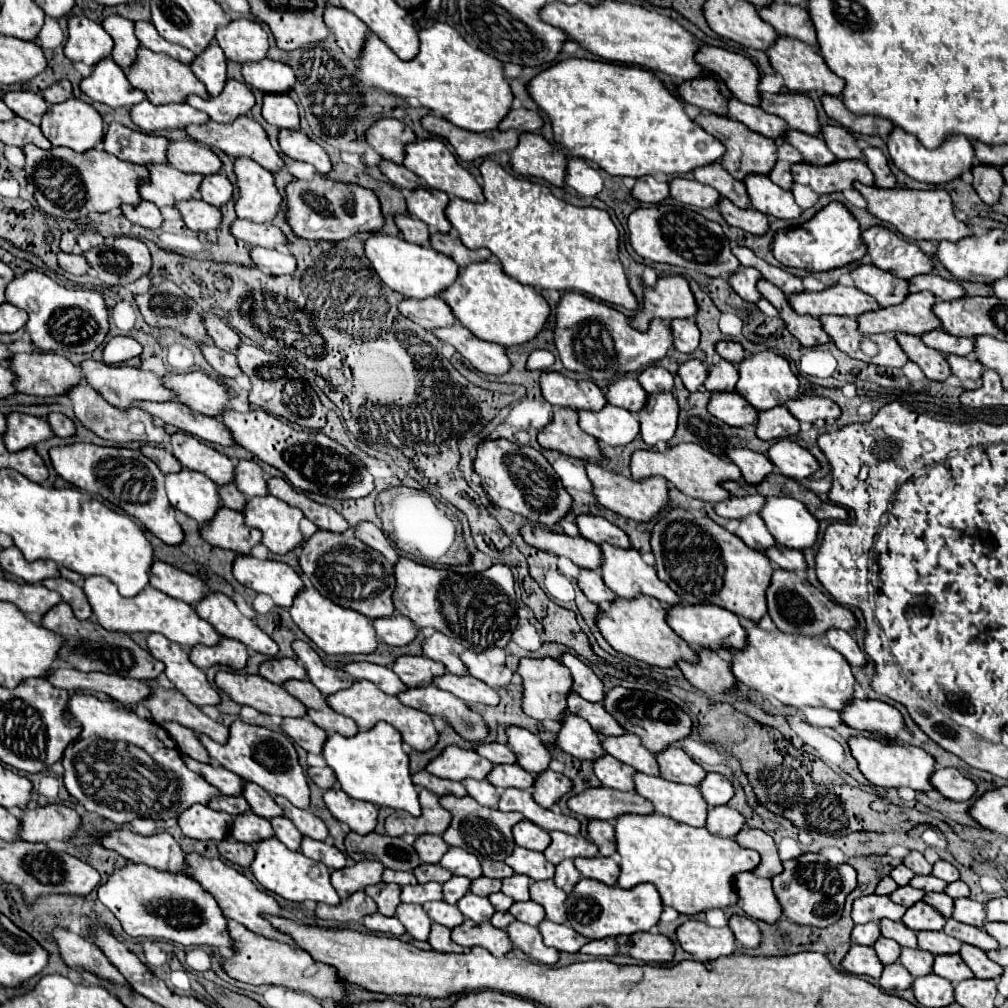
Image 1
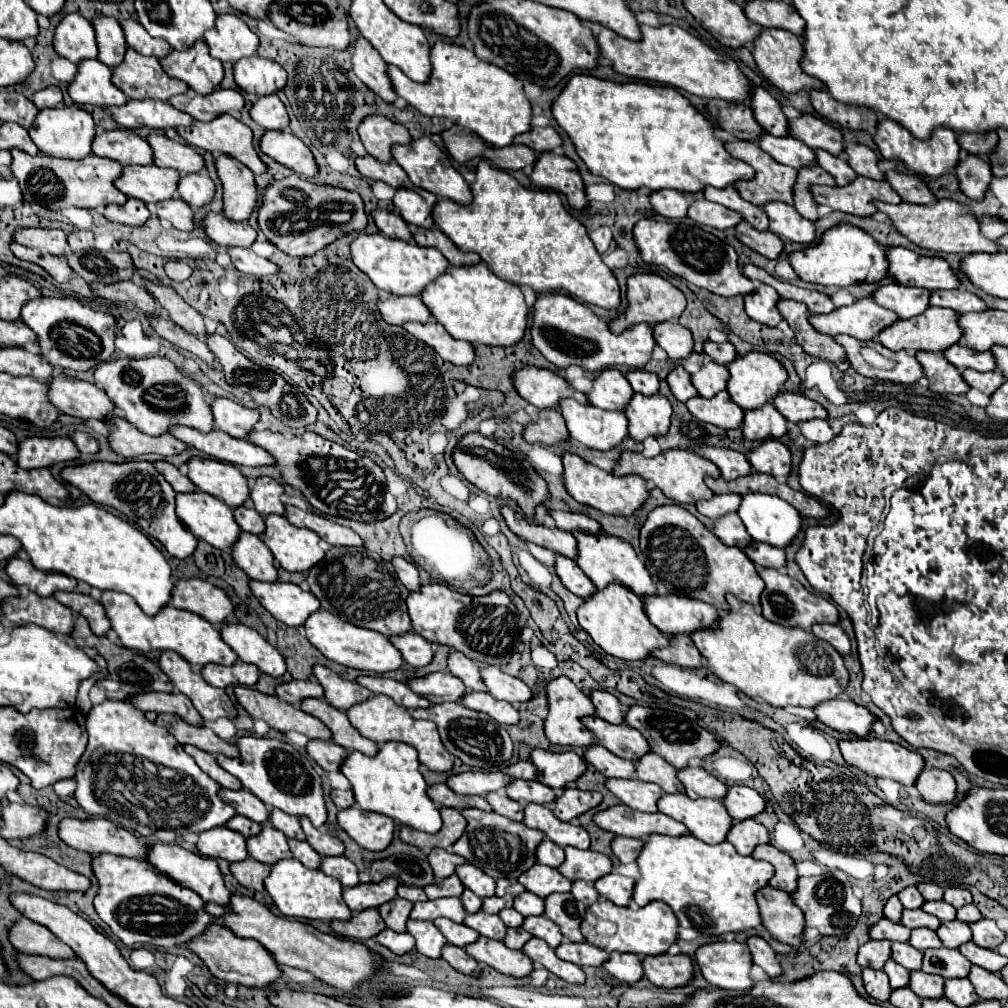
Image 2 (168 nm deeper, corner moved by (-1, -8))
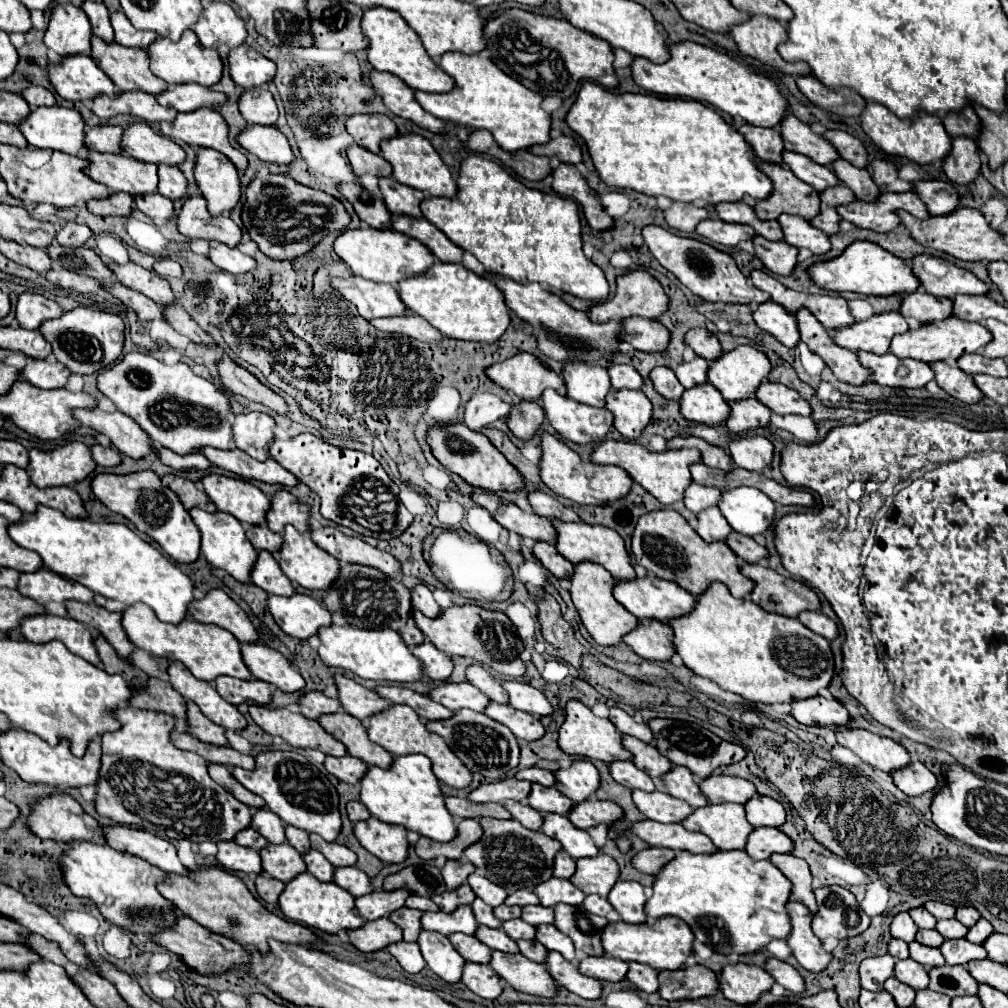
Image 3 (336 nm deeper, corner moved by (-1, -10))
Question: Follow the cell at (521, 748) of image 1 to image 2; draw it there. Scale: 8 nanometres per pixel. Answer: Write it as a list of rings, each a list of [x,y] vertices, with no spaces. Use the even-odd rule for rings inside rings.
[[[532,750],[532,762],[538,768],[538,778],[542,784],[564,790],[570,782],[576,782],[586,772],[586,762],[576,752],[546,752]]]

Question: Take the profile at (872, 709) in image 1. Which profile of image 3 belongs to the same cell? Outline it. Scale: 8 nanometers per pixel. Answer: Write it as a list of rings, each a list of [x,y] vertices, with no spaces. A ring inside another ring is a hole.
[[[814,696],[792,702],[792,716],[806,726],[848,726],[850,714],[842,702],[832,696]]]

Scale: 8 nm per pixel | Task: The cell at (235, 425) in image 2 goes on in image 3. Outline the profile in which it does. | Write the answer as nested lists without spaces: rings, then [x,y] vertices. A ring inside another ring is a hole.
[[[264,412],[238,414],[232,424],[232,436],[234,436],[236,448],[244,450],[256,460],[266,460],[268,444],[274,440],[272,426],[274,426],[274,420]]]

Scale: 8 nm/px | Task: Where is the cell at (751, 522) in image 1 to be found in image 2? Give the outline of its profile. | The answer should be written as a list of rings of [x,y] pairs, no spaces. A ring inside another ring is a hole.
[[[724,514],[724,518],[714,520],[714,530],[712,532],[726,546],[744,548],[752,542],[752,538],[748,536],[744,524],[740,522],[740,518],[736,514]]]

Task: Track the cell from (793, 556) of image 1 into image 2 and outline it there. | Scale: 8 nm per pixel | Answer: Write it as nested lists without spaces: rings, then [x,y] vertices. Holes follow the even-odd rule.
[[[750,542],[750,546],[746,546],[744,552],[758,566],[776,568],[776,570],[784,570],[784,566],[786,566],[784,550],[780,550],[776,546],[768,546],[768,544],[760,544],[760,542]]]

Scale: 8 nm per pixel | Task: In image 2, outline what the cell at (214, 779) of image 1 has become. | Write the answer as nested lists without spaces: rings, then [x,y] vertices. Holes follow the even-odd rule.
[[[220,790],[220,796],[224,802],[228,802],[230,806],[234,806],[238,810],[238,814],[258,822],[258,824],[266,824],[268,822],[268,814],[270,808],[264,806],[264,802],[260,802],[252,792],[248,790]]]

